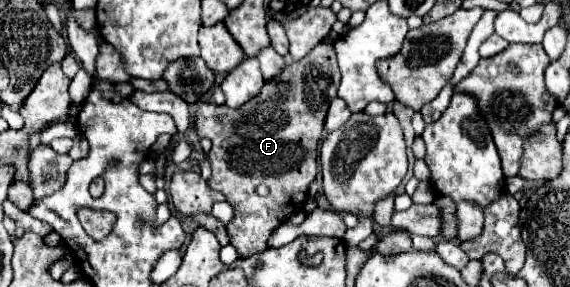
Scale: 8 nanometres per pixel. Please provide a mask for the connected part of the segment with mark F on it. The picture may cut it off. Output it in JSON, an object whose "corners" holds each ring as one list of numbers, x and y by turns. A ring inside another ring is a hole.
{"corners":[[320,42,300,62,286,66,286,70,278,78,274,78,274,82,266,82,260,96,246,102,246,106,238,110,230,110,226,104,216,106,204,102,198,106,194,128,198,136,206,136,212,140,212,150,208,152,208,158,212,162,212,178,208,180,208,186,216,192,222,192,226,200,234,206,234,220,228,224,228,236,230,236,230,244,236,248,240,258,264,252,268,248,268,238,278,228,278,224,286,222,308,200,308,186,318,172,316,148,324,132,328,106,338,90,338,78,340,78,340,70,338,70,334,46],[258,184,268,186,270,192,266,198,256,194]]}

